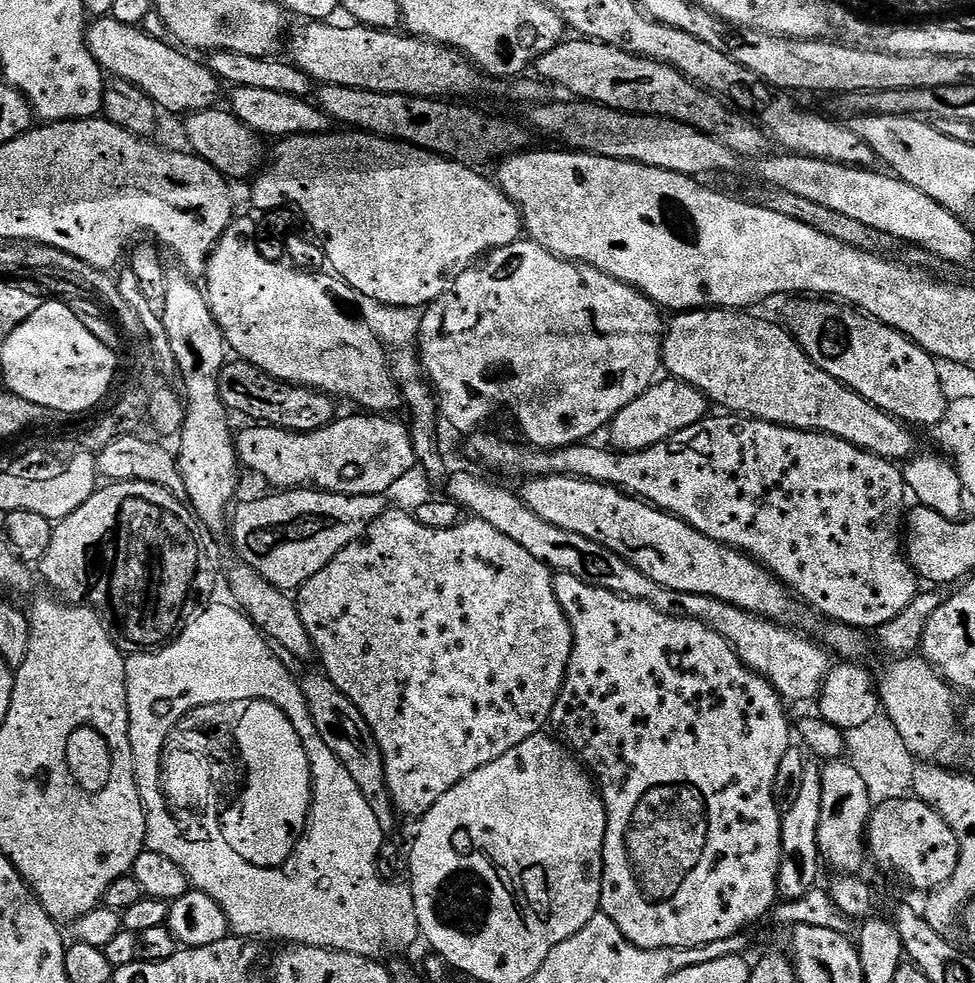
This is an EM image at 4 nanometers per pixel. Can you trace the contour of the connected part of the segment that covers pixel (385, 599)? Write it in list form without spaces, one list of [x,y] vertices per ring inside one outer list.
[[[385,510],[360,539],[350,542],[346,550],[339,552],[326,567],[314,574],[314,578],[299,588],[296,608],[300,611],[302,626],[306,626],[310,634],[315,655],[318,660],[320,656],[324,663],[323,671],[332,679],[334,686],[338,686],[338,690],[342,690],[342,694],[358,706],[362,718],[366,718],[382,750],[392,803],[401,813],[423,817],[435,806],[438,798],[458,786],[462,778],[502,758],[502,754],[514,750],[514,746],[526,742],[526,738],[545,731],[552,718],[554,702],[564,685],[572,653],[572,627],[554,594],[553,575],[553,569],[534,558],[530,550],[522,550],[514,538],[506,538],[502,530],[494,530],[494,526],[485,520],[464,518],[452,528],[427,528],[416,521],[411,511]]]

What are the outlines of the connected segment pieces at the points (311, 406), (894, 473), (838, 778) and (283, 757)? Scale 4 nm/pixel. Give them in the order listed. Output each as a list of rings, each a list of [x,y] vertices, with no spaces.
[[[239,358],[225,363],[218,378],[218,390],[229,413],[249,416],[249,421],[264,426],[286,428],[289,432],[316,432],[337,419],[338,412],[333,397],[317,388],[306,388],[303,384],[287,384],[285,380],[266,374],[258,366]]]
[[[720,414],[724,416],[709,415],[699,420],[694,426],[683,428],[680,432],[672,433],[670,438],[658,442],[654,446],[642,449],[641,452],[621,452],[604,448],[591,448],[591,443],[581,442],[572,444],[569,448],[535,448],[530,443],[507,444],[500,436],[491,436],[491,431],[477,430],[467,437],[468,456],[485,464],[488,468],[497,468],[500,472],[509,472],[512,476],[535,478],[538,476],[577,476],[580,480],[594,480],[597,484],[611,484],[621,490],[627,490],[631,495],[657,507],[662,512],[669,512],[682,522],[686,522],[694,530],[706,534],[719,544],[727,544],[741,552],[760,561],[769,572],[776,575],[805,605],[808,604],[824,616],[829,616],[829,621],[838,624],[848,624],[851,628],[861,630],[879,630],[886,622],[898,618],[918,591],[918,577],[908,563],[902,551],[902,525],[906,520],[906,485],[904,473],[893,461],[884,460],[872,452],[864,452],[850,442],[837,436],[827,436],[825,432],[804,432],[801,428],[787,428],[781,424],[771,424],[766,420],[757,420],[755,416],[743,414]]]
[[[837,758],[825,763],[822,774],[822,818],[818,822],[818,846],[823,863],[840,874],[856,874],[864,859],[869,859],[867,842],[868,820],[872,816],[873,802],[867,792],[866,782],[858,774],[855,763]]]
[[[256,704],[252,712],[242,714],[240,748],[244,748],[244,756],[248,756],[252,784],[248,784],[244,804],[240,804],[236,812],[226,812],[224,815],[224,832],[228,832],[232,848],[236,848],[236,852],[244,852],[248,860],[256,860],[256,864],[280,864],[280,860],[288,856],[288,848],[292,848],[292,840],[296,840],[300,824],[304,824],[304,804],[308,804],[308,768],[304,768],[304,752],[300,752],[300,744],[296,744],[292,728],[284,724],[284,716],[280,716],[276,708],[268,708],[268,704]]]

